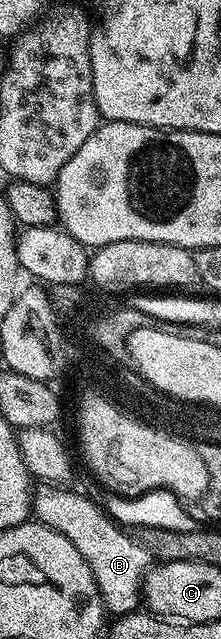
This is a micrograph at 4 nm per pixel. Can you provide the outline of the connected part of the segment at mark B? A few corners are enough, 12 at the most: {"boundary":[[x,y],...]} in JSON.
{"boundary":[[38,486],[36,522],[95,577],[110,616],[143,603],[149,551],[100,502]]}

